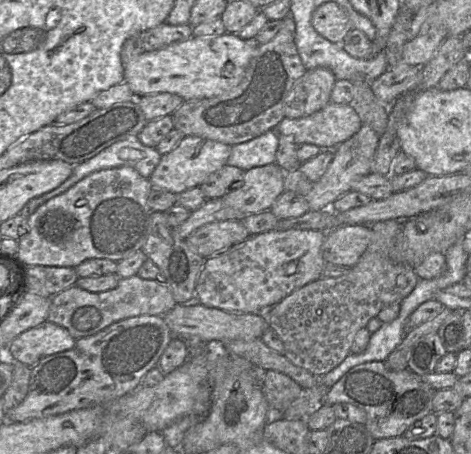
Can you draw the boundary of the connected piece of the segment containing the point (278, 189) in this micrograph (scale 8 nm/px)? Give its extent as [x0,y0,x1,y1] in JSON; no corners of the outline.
[221,163,284,216]

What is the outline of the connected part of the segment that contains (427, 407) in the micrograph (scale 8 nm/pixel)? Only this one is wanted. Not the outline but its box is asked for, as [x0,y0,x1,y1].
[325,361,436,437]

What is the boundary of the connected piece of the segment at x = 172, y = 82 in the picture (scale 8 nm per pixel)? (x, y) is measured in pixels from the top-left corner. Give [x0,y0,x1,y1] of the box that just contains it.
[124,33,258,101]

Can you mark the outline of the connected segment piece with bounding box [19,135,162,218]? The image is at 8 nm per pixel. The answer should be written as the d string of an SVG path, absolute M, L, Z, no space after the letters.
M137 135L130 136L110 145L91 159L74 166L71 176L66 181L54 190L30 200L19 214L29 218L39 206L64 193L88 175L100 170L128 166L148 179L161 157L162 155L155 147L148 147L141 143Z

